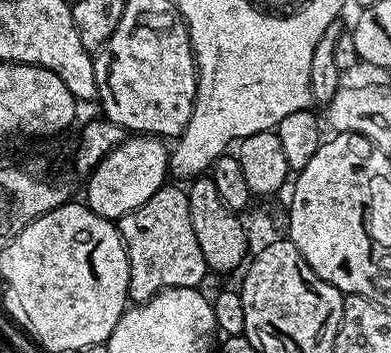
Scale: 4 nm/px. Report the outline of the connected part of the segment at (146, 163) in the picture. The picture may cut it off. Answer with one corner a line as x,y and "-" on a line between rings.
144,134
130,135
107,158
103,158
95,166
95,170
90,172
85,184
84,203
95,214
114,222
120,221
121,217
143,206
151,194
155,194
159,189
166,187
166,176
171,170
171,152
164,139
147,136

